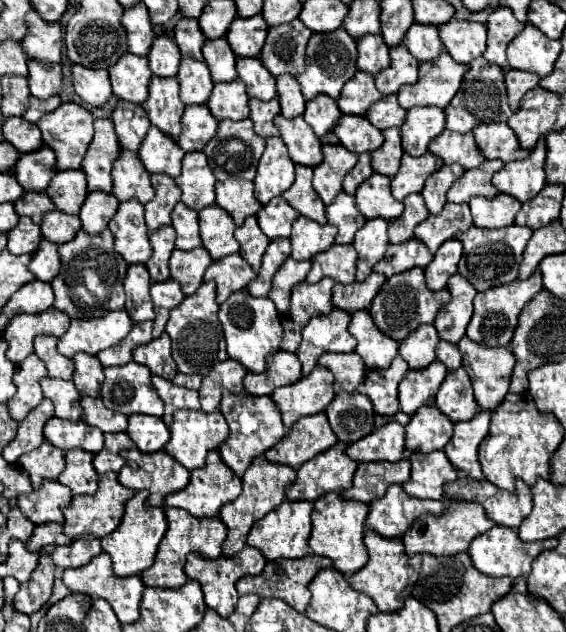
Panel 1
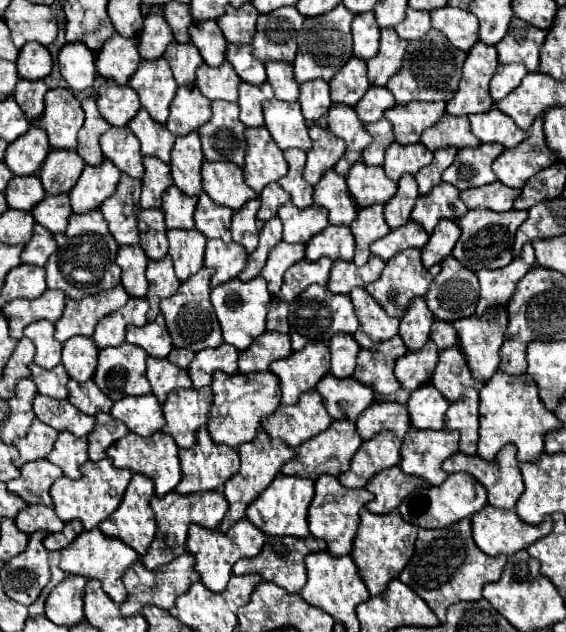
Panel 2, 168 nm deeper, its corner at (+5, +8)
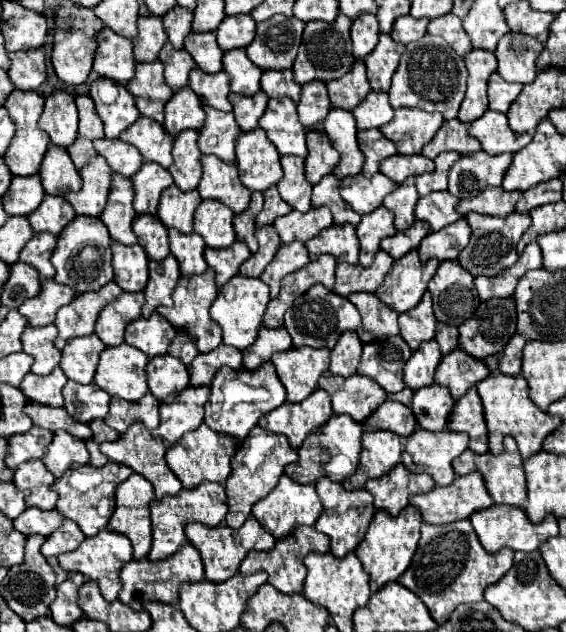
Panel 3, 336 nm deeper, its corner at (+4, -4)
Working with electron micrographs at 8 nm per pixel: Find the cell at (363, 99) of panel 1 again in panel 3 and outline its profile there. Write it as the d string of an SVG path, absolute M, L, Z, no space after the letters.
M356 60L352 70L338 80L330 80L328 84L330 102L334 108L342 108L352 112L370 92L370 84L366 78L366 68L362 60Z

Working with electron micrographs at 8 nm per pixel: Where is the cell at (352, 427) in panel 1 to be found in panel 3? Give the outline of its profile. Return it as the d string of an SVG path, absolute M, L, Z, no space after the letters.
M324 372L318 386L330 394L334 414L348 414L360 424L386 400L386 392L378 388L374 380L360 374L340 378L332 376L332 372Z

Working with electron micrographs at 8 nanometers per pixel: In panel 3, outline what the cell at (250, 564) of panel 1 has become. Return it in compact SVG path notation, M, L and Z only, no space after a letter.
M248 518L244 522L242 528L238 530L232 530L228 526L224 528L208 528L204 524L188 524L186 528L186 536L188 536L188 542L192 542L192 546L196 546L196 550L200 552L202 556L202 564L204 564L204 578L208 582L214 582L214 584L220 584L228 578L232 578L238 568L240 568L240 562L246 558L246 554L250 550L258 550L258 552L266 552L270 550L276 540L272 538L272 534L268 534L256 518Z

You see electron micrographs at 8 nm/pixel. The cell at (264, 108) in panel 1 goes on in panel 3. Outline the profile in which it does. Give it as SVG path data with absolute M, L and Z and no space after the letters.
M258 92L256 96L248 98L242 94L230 94L228 96L232 106L234 106L234 114L236 114L236 122L242 128L242 132L252 132L258 128L258 120L264 114L266 106L268 106L268 94L266 92Z

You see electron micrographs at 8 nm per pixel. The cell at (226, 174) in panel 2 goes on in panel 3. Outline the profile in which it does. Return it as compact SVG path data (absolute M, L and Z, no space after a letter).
M202 156L202 180L198 192L202 200L220 200L234 214L240 214L248 208L252 192L240 182L236 164L224 164L216 156Z

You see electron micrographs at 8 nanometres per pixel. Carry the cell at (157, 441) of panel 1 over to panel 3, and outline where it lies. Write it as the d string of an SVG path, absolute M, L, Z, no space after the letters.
M150 392L144 398L136 400L136 402L112 398L110 400L110 412L106 414L104 422L110 428L118 430L120 434L124 434L128 430L128 426L134 424L134 422L142 422L148 430L154 430L160 424L158 404L160 402Z

